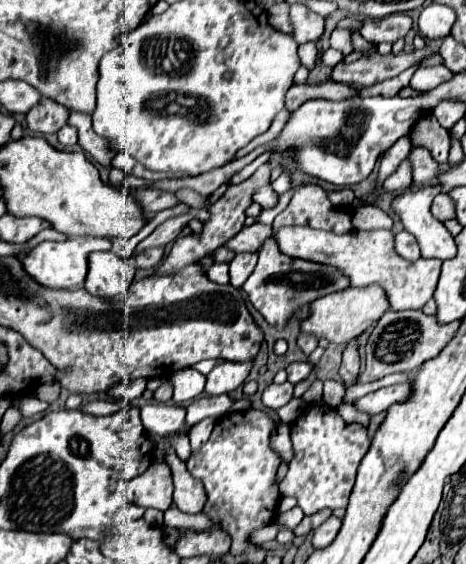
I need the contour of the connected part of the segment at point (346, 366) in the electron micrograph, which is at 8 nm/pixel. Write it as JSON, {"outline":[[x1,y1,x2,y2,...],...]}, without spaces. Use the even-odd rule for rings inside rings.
{"outline":[[359,338,351,340,343,352,343,362,341,362,341,368,339,368,339,374,343,378,343,384,345,386,351,386,355,384,355,378,359,374]]}

